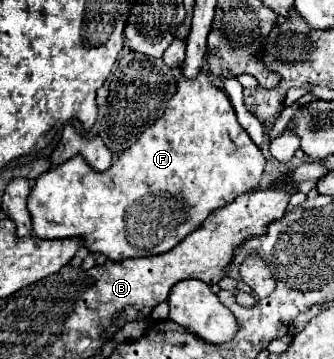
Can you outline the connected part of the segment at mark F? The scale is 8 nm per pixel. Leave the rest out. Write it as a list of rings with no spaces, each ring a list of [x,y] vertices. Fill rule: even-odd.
[[[198,74],[194,80],[180,76],[178,90],[168,104],[164,118],[150,126],[132,148],[124,150],[108,172],[96,174],[96,170],[84,166],[82,158],[72,158],[44,172],[34,182],[28,196],[32,236],[46,240],[80,238],[92,254],[102,254],[112,262],[164,254],[202,226],[212,212],[230,204],[240,194],[256,190],[264,164],[262,152],[238,124],[230,98],[212,86],[206,74]]]

